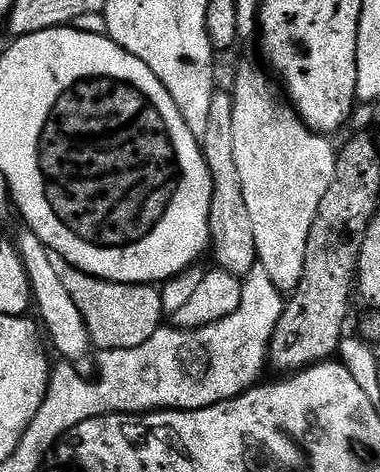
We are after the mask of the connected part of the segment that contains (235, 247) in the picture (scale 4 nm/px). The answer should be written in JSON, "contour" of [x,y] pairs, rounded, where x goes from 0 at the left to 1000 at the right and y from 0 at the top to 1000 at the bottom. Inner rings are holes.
{"contour":[[[566,191],[547,235],[547,273],[526,288],[532,331],[542,337],[547,367],[558,367],[558,443],[553,445],[553,519],[563,557],[600,578],[647,585],[679,557],[674,502],[663,487],[663,451],[642,428],[642,392],[632,392],[632,364],[611,326],[611,222],[613,203],[595,191]]]}

